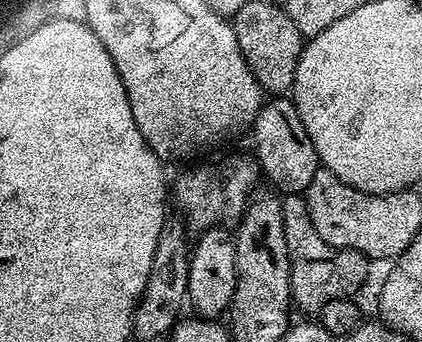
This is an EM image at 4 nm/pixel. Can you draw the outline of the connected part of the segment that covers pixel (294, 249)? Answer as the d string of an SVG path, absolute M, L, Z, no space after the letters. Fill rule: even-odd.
M303 194L284 195L280 204L282 233L286 239L290 261L290 285L295 310L297 307L308 314L305 316L316 317L326 305L355 296L355 291L368 279L368 256L345 247L332 247L326 241L322 241L322 237L318 237L318 229L314 229L314 223L310 221Z

